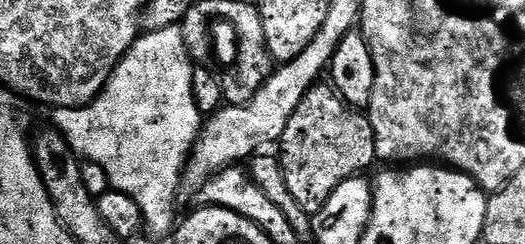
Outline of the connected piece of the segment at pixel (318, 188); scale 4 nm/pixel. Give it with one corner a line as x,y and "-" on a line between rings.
317,83
304,95
278,141
278,159
286,178
286,190
310,214
326,206
330,194
342,182
359,177
371,164
377,163
374,130
367,115
360,110
348,113
349,105
332,86
325,84

